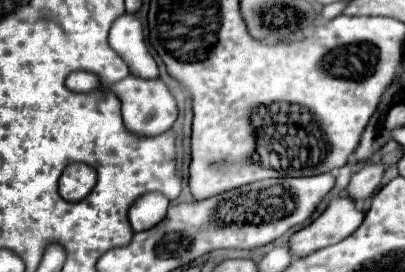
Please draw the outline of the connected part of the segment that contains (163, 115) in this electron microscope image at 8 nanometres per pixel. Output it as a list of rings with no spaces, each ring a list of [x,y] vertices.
[[[129,76],[129,78],[113,84],[111,88],[118,98],[121,98],[123,121],[131,134],[147,138],[147,136],[163,134],[173,126],[173,122],[177,118],[177,102],[159,78],[149,82],[149,80]]]

